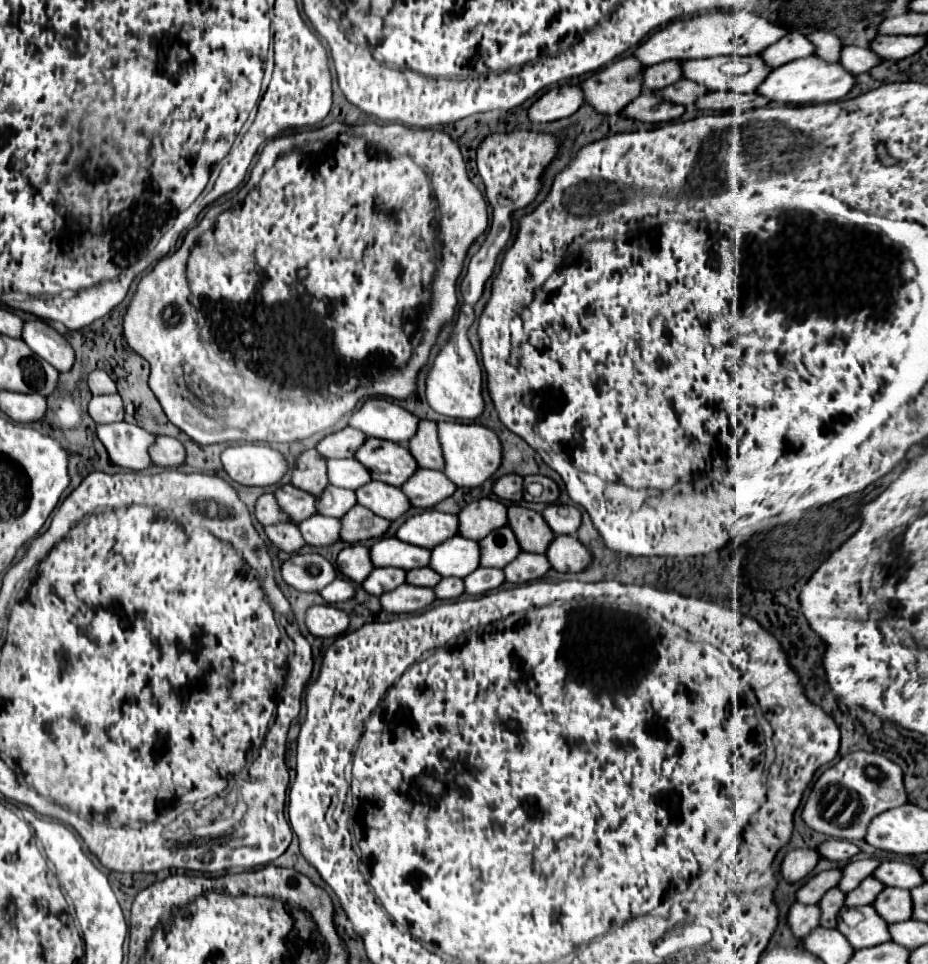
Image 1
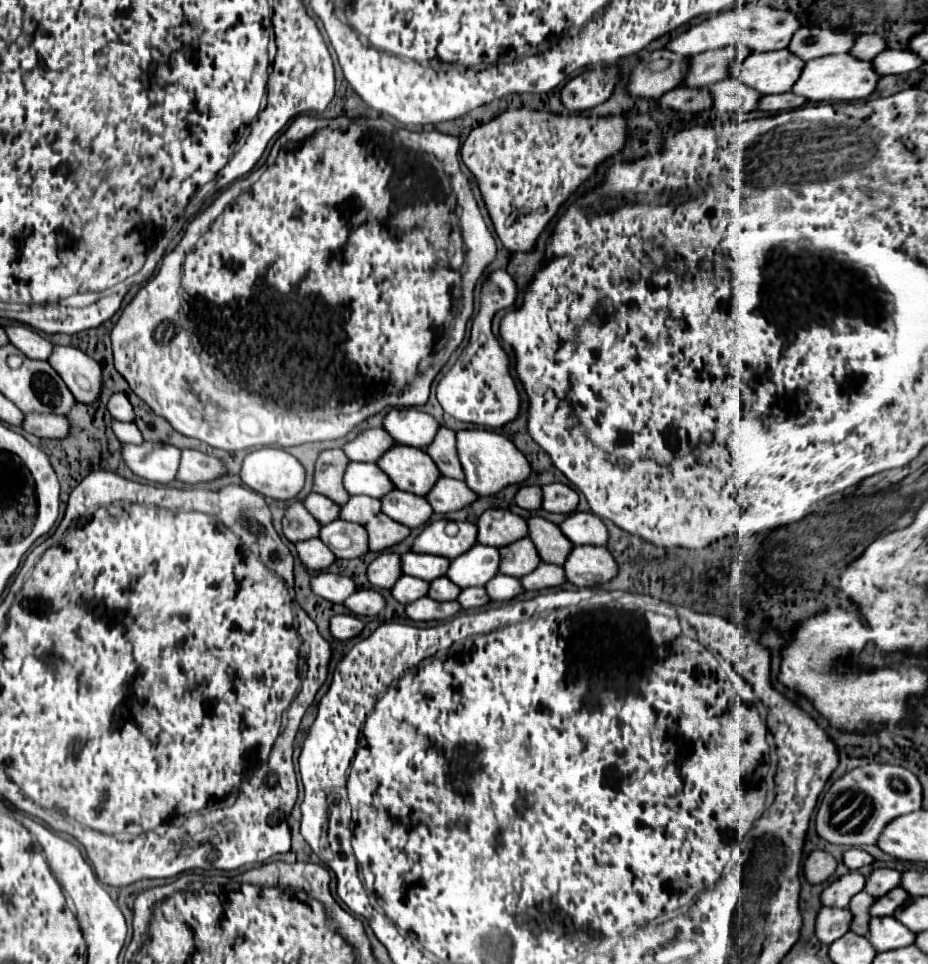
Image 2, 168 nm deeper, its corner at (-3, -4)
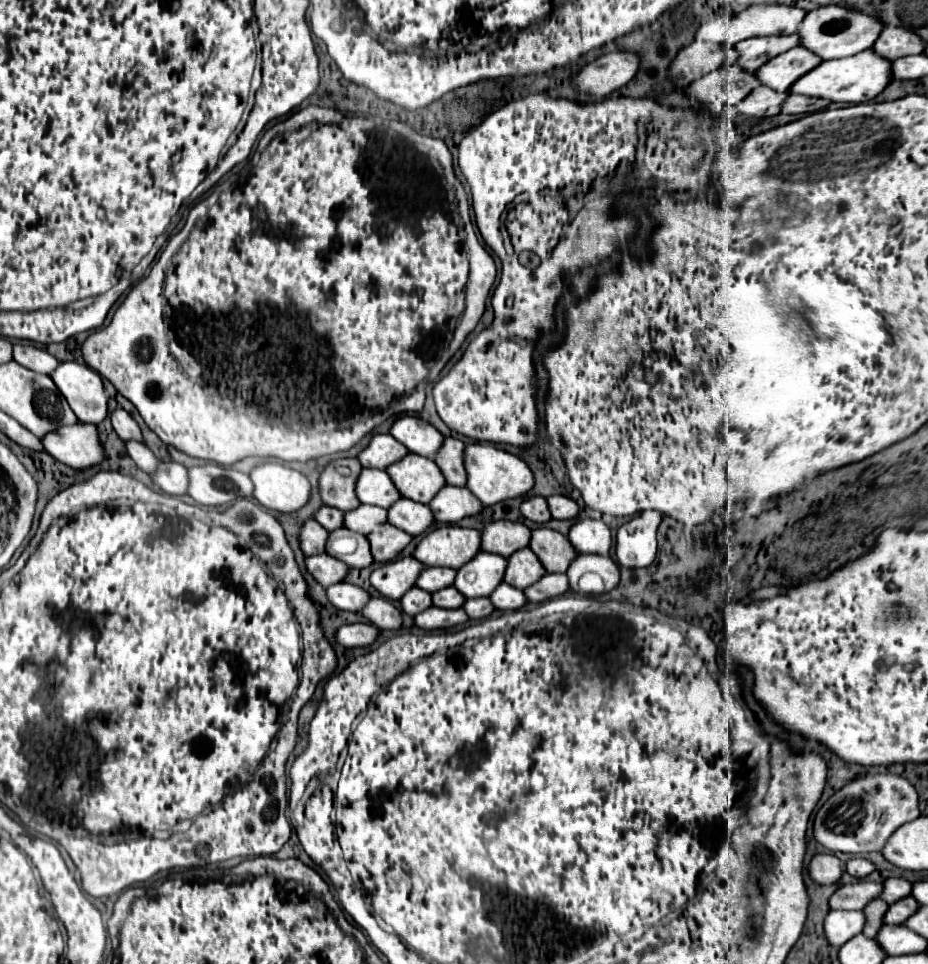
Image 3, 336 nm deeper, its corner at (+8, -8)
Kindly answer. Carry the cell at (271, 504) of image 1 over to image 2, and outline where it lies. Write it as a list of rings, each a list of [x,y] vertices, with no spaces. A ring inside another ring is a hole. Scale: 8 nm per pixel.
[[[293,501],[285,509],[285,515],[281,519],[281,527],[283,527],[283,535],[289,541],[303,541],[303,539],[317,537],[317,531],[321,525],[305,511],[305,507],[299,501]]]

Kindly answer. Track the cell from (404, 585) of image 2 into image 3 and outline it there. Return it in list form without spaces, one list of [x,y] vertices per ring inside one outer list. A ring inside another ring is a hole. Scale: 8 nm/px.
[[[412,587],[402,599],[400,599],[402,611],[408,615],[418,615],[422,611],[426,611],[428,607],[432,607],[432,595],[428,591],[422,591],[418,587]]]

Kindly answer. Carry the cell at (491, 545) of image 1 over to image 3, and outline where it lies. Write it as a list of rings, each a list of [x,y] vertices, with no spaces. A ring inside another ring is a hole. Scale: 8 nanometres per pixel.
[[[524,547],[508,557],[508,569],[504,575],[504,581],[508,585],[526,589],[534,585],[542,575],[546,575],[546,569],[542,567],[540,559],[532,553],[530,547]]]

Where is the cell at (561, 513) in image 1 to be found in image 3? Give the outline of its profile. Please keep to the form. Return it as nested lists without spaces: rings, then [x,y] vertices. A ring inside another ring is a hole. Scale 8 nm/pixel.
[[[596,519],[578,521],[568,535],[570,543],[576,547],[578,553],[596,553],[608,555],[612,547],[612,533],[606,523]]]

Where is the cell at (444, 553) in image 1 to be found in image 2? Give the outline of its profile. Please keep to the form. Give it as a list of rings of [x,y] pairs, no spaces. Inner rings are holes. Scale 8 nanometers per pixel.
[[[475,543],[463,555],[451,559],[447,577],[461,589],[483,587],[495,573],[499,563],[499,549]]]

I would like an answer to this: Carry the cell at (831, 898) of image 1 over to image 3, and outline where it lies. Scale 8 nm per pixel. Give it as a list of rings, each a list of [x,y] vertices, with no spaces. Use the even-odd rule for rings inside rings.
[[[874,899],[874,903],[870,903],[870,905],[866,905],[866,909],[864,909],[864,913],[866,913],[866,927],[864,927],[864,933],[866,933],[866,937],[876,937],[878,935],[878,931],[880,931],[880,927],[884,925],[884,917],[882,915],[886,915],[886,911],[888,911],[888,903],[886,901],[882,901],[882,899]]]

